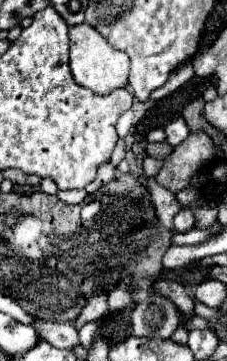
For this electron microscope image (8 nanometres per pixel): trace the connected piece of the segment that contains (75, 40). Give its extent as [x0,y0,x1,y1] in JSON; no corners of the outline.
[69,24,129,94]

